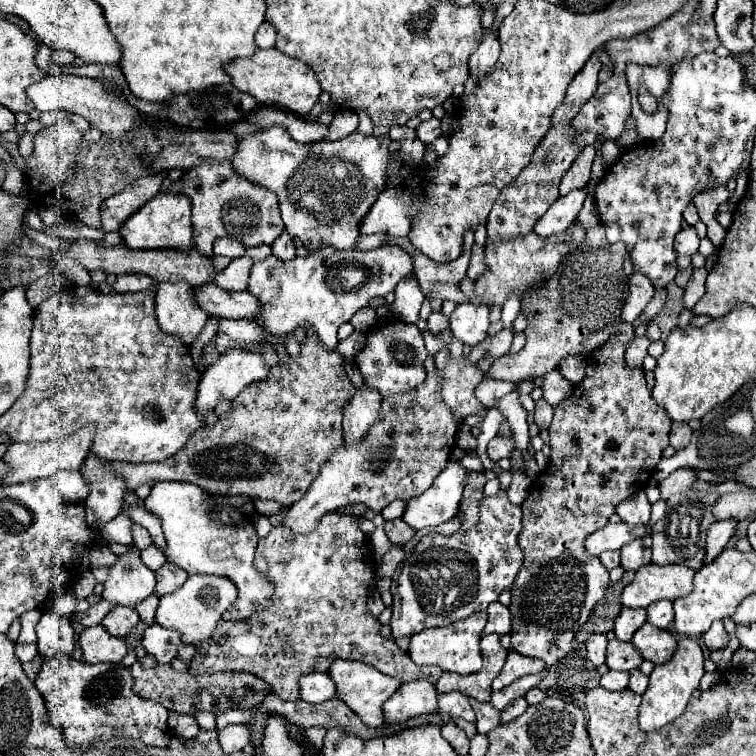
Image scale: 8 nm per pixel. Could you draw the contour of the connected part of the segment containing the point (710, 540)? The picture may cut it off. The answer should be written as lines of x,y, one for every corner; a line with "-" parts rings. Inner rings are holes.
734,520
714,522
708,528
708,532
706,532
706,556
704,556
704,564
710,564
714,558
718,558
718,554
726,548
728,540
734,536
734,528
736,528

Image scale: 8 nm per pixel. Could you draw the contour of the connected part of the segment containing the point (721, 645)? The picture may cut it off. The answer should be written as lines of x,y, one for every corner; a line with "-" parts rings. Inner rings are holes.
718,620
712,624
712,628
702,636
702,642
708,650
724,650
728,646
728,634
724,630
724,622

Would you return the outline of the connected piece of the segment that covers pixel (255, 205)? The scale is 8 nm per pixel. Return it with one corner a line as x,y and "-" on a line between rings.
204,160
202,164
186,170
180,184
180,192
192,200
194,246
206,258
214,256
212,244
216,238
228,236
240,240
250,248
272,244
284,230
274,192
262,188
262,184
254,184
252,180
238,176
238,172
234,172
228,160
222,162

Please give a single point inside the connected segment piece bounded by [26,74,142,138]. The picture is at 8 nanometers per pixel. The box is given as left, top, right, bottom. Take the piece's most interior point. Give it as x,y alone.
84,96

